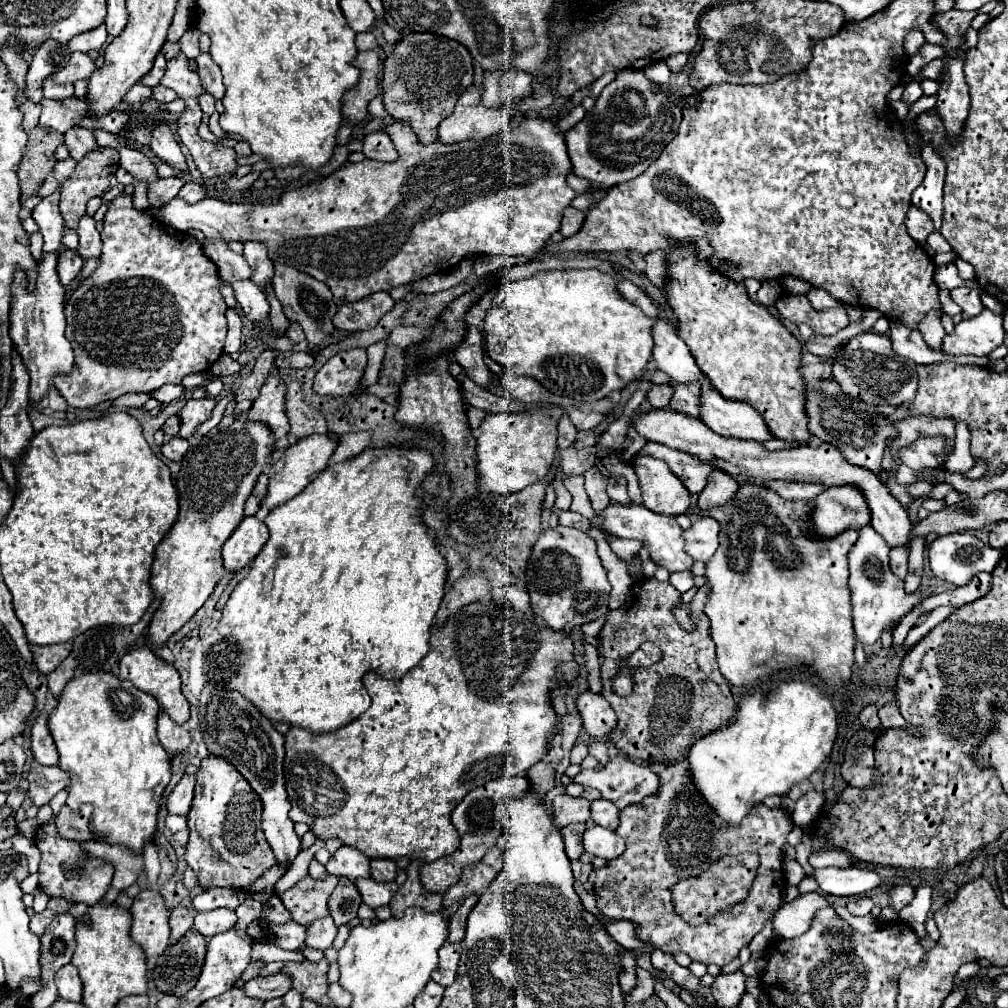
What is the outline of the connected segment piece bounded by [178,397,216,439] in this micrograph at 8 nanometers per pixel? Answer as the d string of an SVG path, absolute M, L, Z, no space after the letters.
M212 397L188 399L188 403L184 405L184 409L178 413L180 425L182 425L178 435L184 437L184 439L188 439L188 437L192 435L192 431L194 431L200 423L204 423L204 421L210 417L214 405L216 405L216 401L214 401Z

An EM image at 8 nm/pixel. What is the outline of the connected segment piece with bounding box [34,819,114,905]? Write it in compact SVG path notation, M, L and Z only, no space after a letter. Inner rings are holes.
M50 819L48 823L40 825L36 831L36 847L42 853L42 861L40 861L40 889L48 895L48 897L64 897L70 903L86 903L86 905L94 905L96 901L100 901L112 881L112 863L100 859L100 857L90 857L78 841L70 841L60 837L60 833L56 831L54 819Z

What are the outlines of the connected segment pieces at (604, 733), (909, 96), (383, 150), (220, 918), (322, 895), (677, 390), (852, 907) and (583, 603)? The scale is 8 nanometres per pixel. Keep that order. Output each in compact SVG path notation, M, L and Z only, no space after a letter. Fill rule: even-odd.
M584 691L578 695L578 711L582 715L586 733L596 741L608 737L616 727L616 713L602 695Z
M912 81L912 83L908 83L906 87L904 87L904 93L902 93L902 101L908 105L908 107L912 107L918 99L922 97L922 89L920 89L920 83L916 83L916 81Z
M376 131L376 133L368 133L364 137L364 155L368 159L376 159L376 161L394 161L398 157L392 139L384 133L384 131Z
M214 909L214 911L196 913L196 919L194 919L194 929L208 939L216 933L224 933L232 929L234 925L236 925L236 913L230 909Z
M310 875L302 877L292 889L280 895L284 907L292 913L292 919L310 925L314 919L328 915L328 897L338 885L340 877L328 875L326 879L312 879Z
M672 383L672 387L674 387L674 397L668 407L700 419L700 383L690 383L690 385Z
M860 895L860 897L856 897L856 899L852 899L852 901L846 903L846 909L848 909L852 915L868 915L872 907L874 907L874 903L872 903L872 899L866 897L866 895Z
M562 527L556 529L544 529L540 539L536 541L532 555L526 565L526 589L530 593L530 607L536 615L544 617L550 629L564 629L566 625L584 625L598 617L602 617L608 611L608 595L610 595L610 583L606 579L606 571L600 563L600 557L596 553L596 541L590 539L584 531Z

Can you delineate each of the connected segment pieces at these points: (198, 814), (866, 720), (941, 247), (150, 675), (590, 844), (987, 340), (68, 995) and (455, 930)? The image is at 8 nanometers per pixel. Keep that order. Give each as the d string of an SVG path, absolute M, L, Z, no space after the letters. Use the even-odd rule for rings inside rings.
M216 755L204 757L196 773L196 791L188 813L190 839L184 855L186 863L196 871L198 883L244 889L276 863L272 847L262 833L260 815L260 797L236 767Z
M874 705L864 707L864 711L860 713L860 723L862 723L862 729L872 729L872 725L876 725L876 723L878 723L876 707L874 707Z
M932 231L932 233L928 235L926 243L928 243L936 253L944 253L944 251L950 249L950 247L948 247L948 241L940 235L940 231Z
M132 647L124 653L124 657L120 659L120 679L130 679L138 689L154 695L158 699L158 703L162 705L162 709L176 723L186 723L188 721L190 705L188 705L186 697L182 695L178 671L172 665L168 665L164 659L156 657L148 647Z
M590 827L584 833L584 849L590 855L612 861L624 853L624 839L616 835L616 831L608 831L604 827Z
M984 309L980 315L964 319L956 325L956 329L944 337L942 351L950 355L988 355L1004 341L1002 315Z
M68 963L56 973L56 987L58 987L58 995L62 999L82 1001L82 981L80 981L80 975L74 965Z
M470 895L464 899L464 903L460 905L460 909L452 915L450 919L450 935L448 935L448 943L456 943L456 941L462 941L464 939L464 933L466 933L466 919L470 915L470 911L474 909L474 905L478 903L480 895Z

